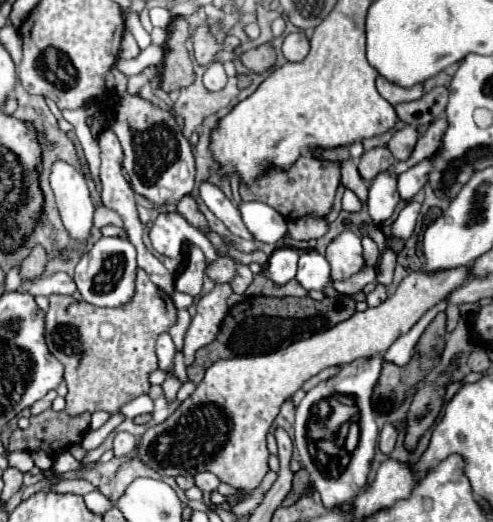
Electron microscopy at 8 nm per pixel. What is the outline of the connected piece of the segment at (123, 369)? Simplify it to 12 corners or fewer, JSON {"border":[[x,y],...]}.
{"border":[[139,268],[129,304],[49,296],[65,412],[147,394],[169,294]]}

